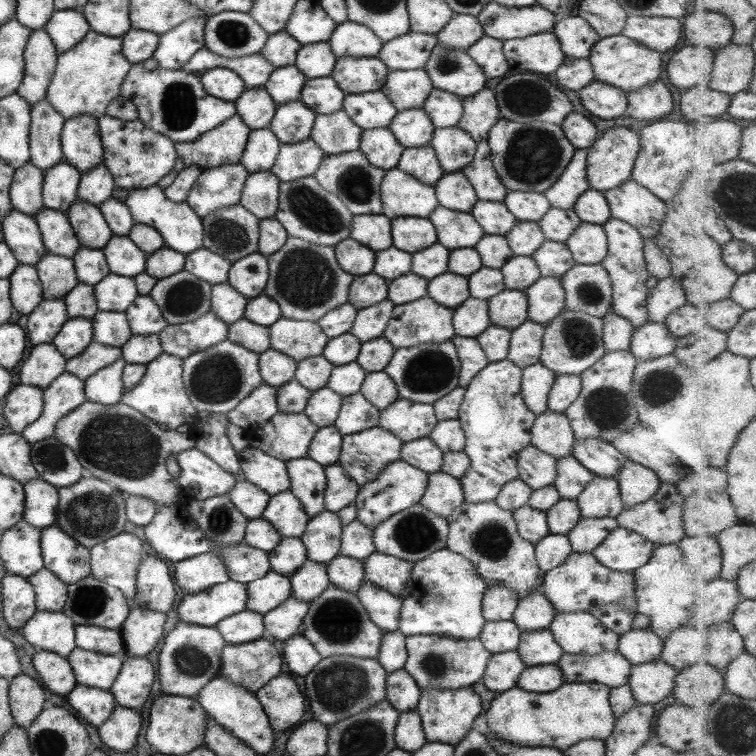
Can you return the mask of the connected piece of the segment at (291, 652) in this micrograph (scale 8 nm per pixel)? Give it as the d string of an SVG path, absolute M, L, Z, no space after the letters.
M295 634L286 641L280 643L283 647L282 656L285 664L293 676L304 677L322 659L311 643L301 634Z

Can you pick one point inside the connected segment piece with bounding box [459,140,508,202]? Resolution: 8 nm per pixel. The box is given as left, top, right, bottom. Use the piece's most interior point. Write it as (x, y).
(480, 173)

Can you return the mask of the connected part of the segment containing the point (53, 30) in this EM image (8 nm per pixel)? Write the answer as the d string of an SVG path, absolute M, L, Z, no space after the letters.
M60 9L54 10L43 30L49 35L59 54L79 43L87 31L90 31L90 27L80 10Z

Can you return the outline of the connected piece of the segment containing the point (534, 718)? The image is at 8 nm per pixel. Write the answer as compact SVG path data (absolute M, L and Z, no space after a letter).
M564 682L551 692L527 692L515 686L496 694L485 713L491 735L521 746L553 747L561 752L585 739L605 740L616 717L609 706L610 688L599 683Z

